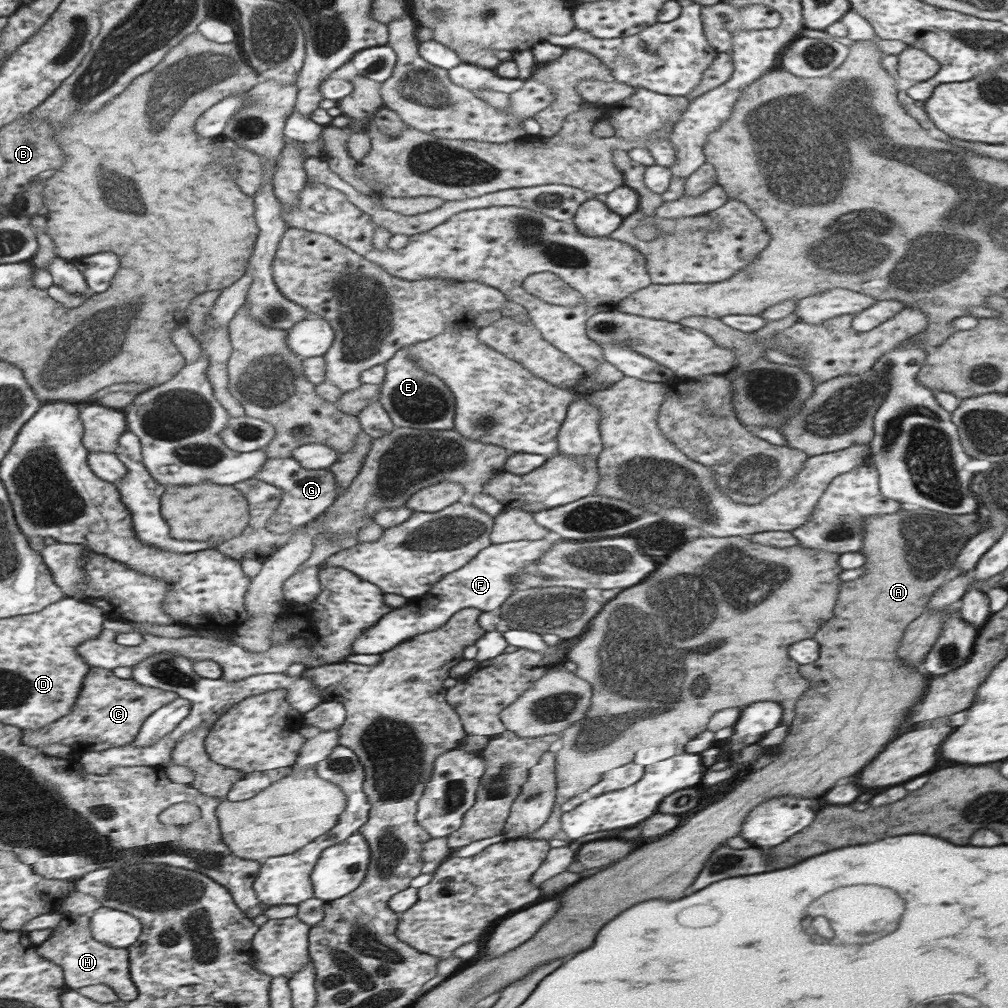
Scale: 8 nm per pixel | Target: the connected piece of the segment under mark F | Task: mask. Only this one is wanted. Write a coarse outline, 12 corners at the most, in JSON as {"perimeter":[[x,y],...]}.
{"perimeter":[[544,539],[487,546],[353,642],[383,655],[465,608],[497,613]]}

